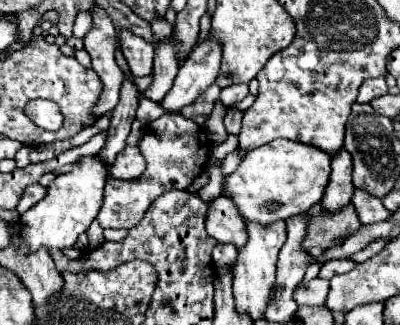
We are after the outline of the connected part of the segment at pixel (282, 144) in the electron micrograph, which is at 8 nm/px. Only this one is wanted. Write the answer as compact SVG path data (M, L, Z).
M273 140L269 144L263 144L251 152L247 152L239 164L239 168L225 178L225 196L231 196L237 212L247 222L257 224L273 224L275 220L287 220L295 214L307 212L313 204L317 204L323 198L325 186L329 182L329 156L309 144L291 142L291 140Z

